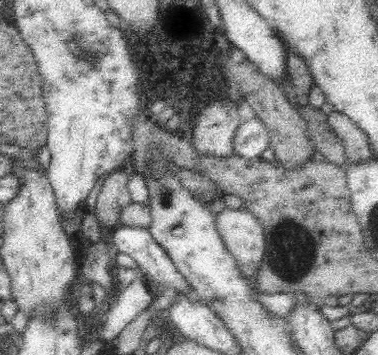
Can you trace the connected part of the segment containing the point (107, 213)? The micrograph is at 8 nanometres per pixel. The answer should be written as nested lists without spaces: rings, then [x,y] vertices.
[[[128,167],[112,172],[101,187],[97,197],[96,213],[98,223],[103,229],[115,229],[119,226],[121,213],[133,203],[128,181],[130,169]]]

